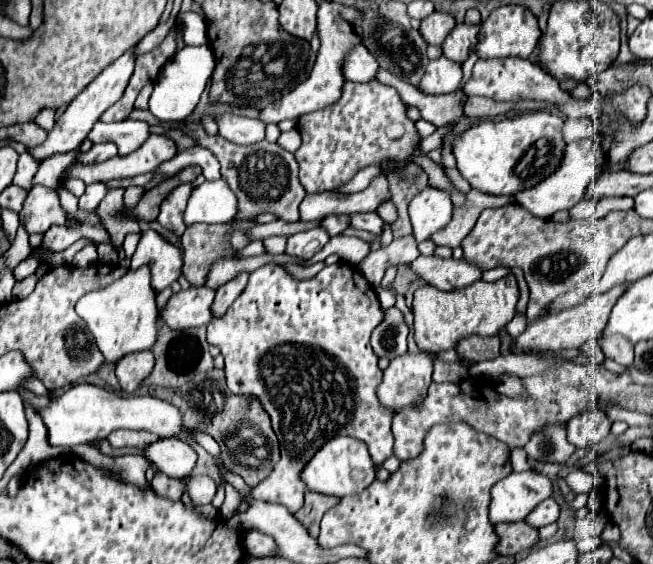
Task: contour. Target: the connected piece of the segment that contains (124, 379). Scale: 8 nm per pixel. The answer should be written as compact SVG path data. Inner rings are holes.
M140 352L140 354L128 354L128 358L122 358L116 364L116 376L120 382L120 388L124 392L134 392L140 382L152 372L154 366L154 354L148 352Z

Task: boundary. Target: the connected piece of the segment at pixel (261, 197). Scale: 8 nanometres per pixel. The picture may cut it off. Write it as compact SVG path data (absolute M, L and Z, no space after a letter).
M198 124L190 128L186 126L182 130L184 134L188 134L190 130L190 136L194 138L194 142L202 148L208 148L218 158L222 166L220 174L238 198L238 212L240 212L238 220L250 220L264 212L274 212L278 218L284 218L288 222L296 222L300 218L298 206L306 194L298 180L298 164L294 160L294 154L284 150L280 144L270 144L268 140L260 140L248 146L238 146L218 134L216 136L204 134L204 128Z

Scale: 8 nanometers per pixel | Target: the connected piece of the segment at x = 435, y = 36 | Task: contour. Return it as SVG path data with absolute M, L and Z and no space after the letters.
M432 12L420 24L420 32L428 44L442 44L450 30L456 26L456 20L450 12Z

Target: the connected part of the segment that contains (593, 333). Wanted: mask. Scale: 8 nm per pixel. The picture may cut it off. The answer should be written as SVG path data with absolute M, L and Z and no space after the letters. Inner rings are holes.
M626 284L614 286L612 290L608 290L604 294L588 296L578 306L570 306L570 308L563 309L562 312L550 314L538 322L528 324L526 330L518 336L516 348L518 350L532 350L532 352L534 350L536 352L548 352L548 350L562 350L562 348L580 348L588 338L600 338L606 324L608 324L612 308L614 308L616 300L624 294L624 290L626 290Z

